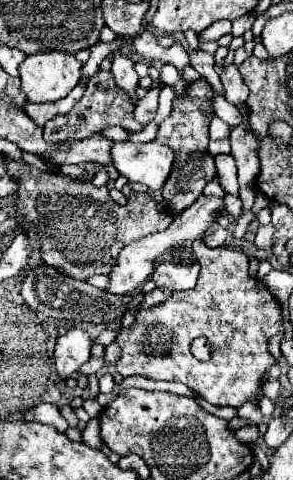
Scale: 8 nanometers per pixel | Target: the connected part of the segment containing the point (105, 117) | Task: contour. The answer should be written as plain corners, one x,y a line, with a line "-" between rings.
98,71
86,85
86,91
82,95
82,99
72,107
70,113
66,115
56,115
54,119
50,119
44,125
44,139
52,141
52,143
74,143
80,139
86,139
106,127
112,125
120,125
126,131
136,131
140,133
144,129
144,125
138,125
138,121
134,119
134,103
128,97
128,93
124,93
124,89
120,89
114,81
114,75
110,71

